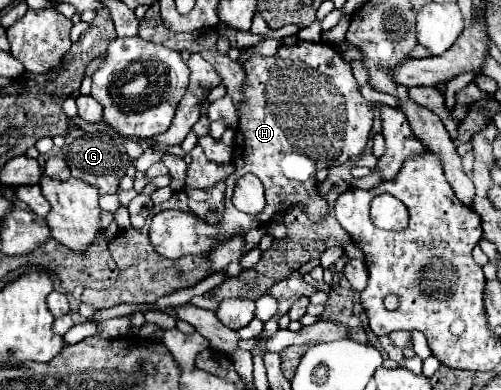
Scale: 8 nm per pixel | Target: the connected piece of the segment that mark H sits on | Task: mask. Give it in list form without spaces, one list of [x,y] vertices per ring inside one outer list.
[[[300,40],[296,45],[280,47],[275,56],[254,53],[243,67],[246,68],[246,106],[240,110],[234,164],[236,174],[252,172],[262,180],[266,188],[266,208],[256,216],[244,216],[244,212],[232,206],[232,196],[226,192],[222,226],[210,226],[194,218],[192,212],[158,212],[150,224],[150,240],[156,252],[166,258],[208,254],[218,238],[264,226],[300,202],[306,206],[306,214],[312,222],[322,222],[326,202],[318,196],[316,172],[354,160],[366,150],[372,130],[370,104],[360,94],[352,66],[328,44]]]

